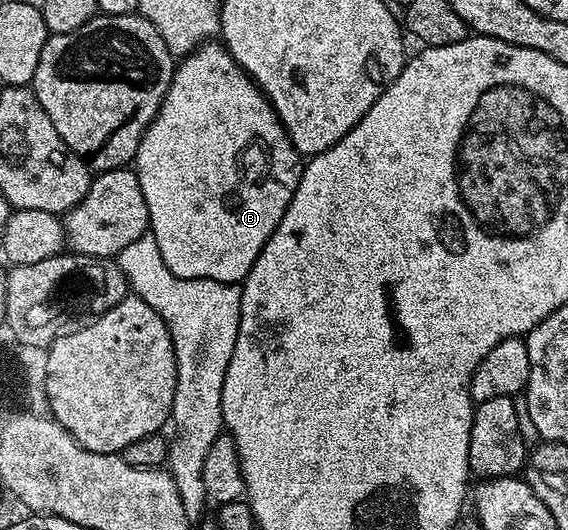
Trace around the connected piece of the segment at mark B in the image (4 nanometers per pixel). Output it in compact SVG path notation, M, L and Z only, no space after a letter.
M204 42L191 55L182 57L178 61L159 112L141 138L141 146L135 155L133 168L141 182L141 194L145 194L145 206L149 210L149 235L157 242L157 250L161 250L161 258L165 266L169 266L169 270L173 270L177 278L212 280L226 284L239 284L249 274L253 262L257 262L257 254L261 254L265 242L269 242L273 230L277 230L303 173L299 152L293 146L285 126L279 121L279 115L267 101L267 95L255 85L249 73L227 53L226 47L219 42Z

